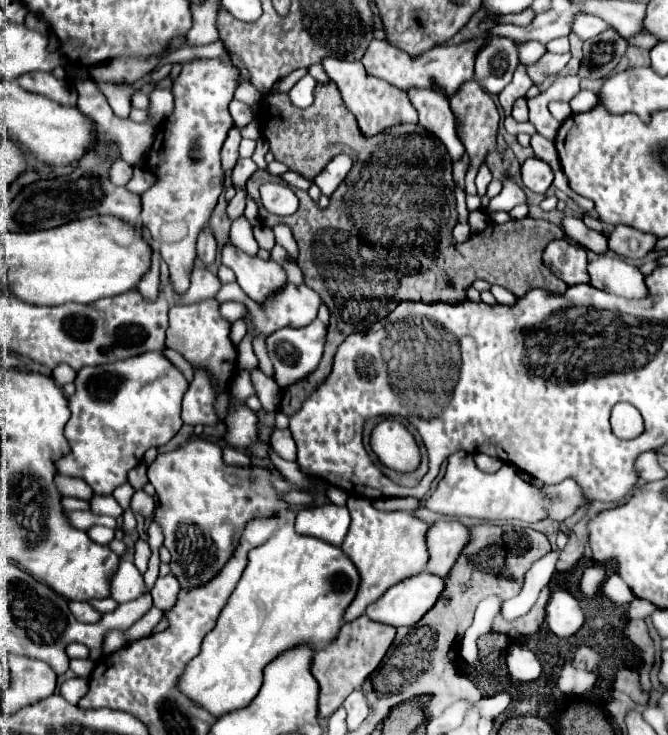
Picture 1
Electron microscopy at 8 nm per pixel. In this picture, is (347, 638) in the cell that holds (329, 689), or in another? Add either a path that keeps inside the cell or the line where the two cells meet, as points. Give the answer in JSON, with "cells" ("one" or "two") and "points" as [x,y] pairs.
{"cells":"one","points":[[337,661]]}

